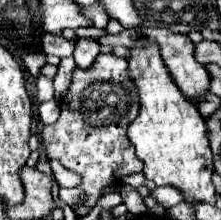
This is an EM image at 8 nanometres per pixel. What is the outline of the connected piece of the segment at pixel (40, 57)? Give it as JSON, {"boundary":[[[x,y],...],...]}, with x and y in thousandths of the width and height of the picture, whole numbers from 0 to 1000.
{"boundary":[[[195,232],[113,245],[104,282],[109,305],[118,305],[154,350],[172,350],[186,314],[208,295],[208,245]]]}

